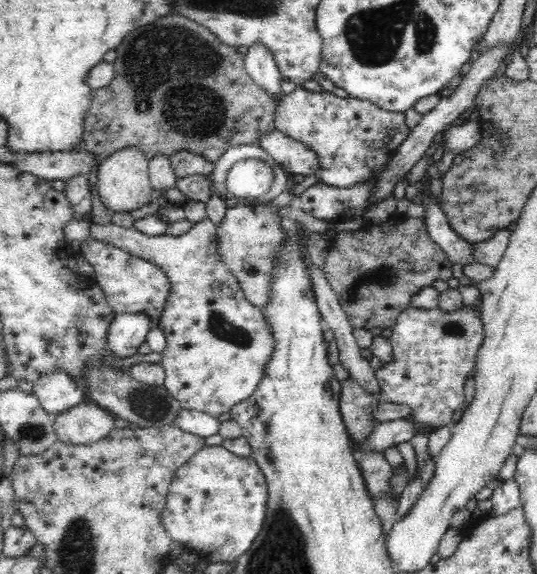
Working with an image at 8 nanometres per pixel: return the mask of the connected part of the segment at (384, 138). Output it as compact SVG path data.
M298 87L287 94L283 104L276 110L274 120L278 131L298 142L303 142L318 154L320 167L316 172L318 183L328 184L334 188L350 188L356 182L372 181L378 177L385 170L399 144L410 134L405 123L404 113L387 112L366 100L338 98L328 91L312 92L304 87Z

